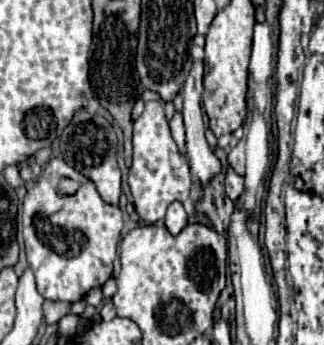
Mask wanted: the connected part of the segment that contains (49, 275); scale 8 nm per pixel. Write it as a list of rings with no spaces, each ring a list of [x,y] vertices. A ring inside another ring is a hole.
[[[50,159],[42,175],[30,185],[22,203],[22,219],[26,259],[34,271],[38,293],[44,299],[76,303],[112,277],[112,263],[116,259],[116,245],[122,229],[122,209],[120,205],[106,203],[94,181],[66,165],[64,159]],[[66,177],[80,185],[72,195],[60,195],[56,189]],[[74,231],[82,233],[82,243],[78,235],[74,237]]]

